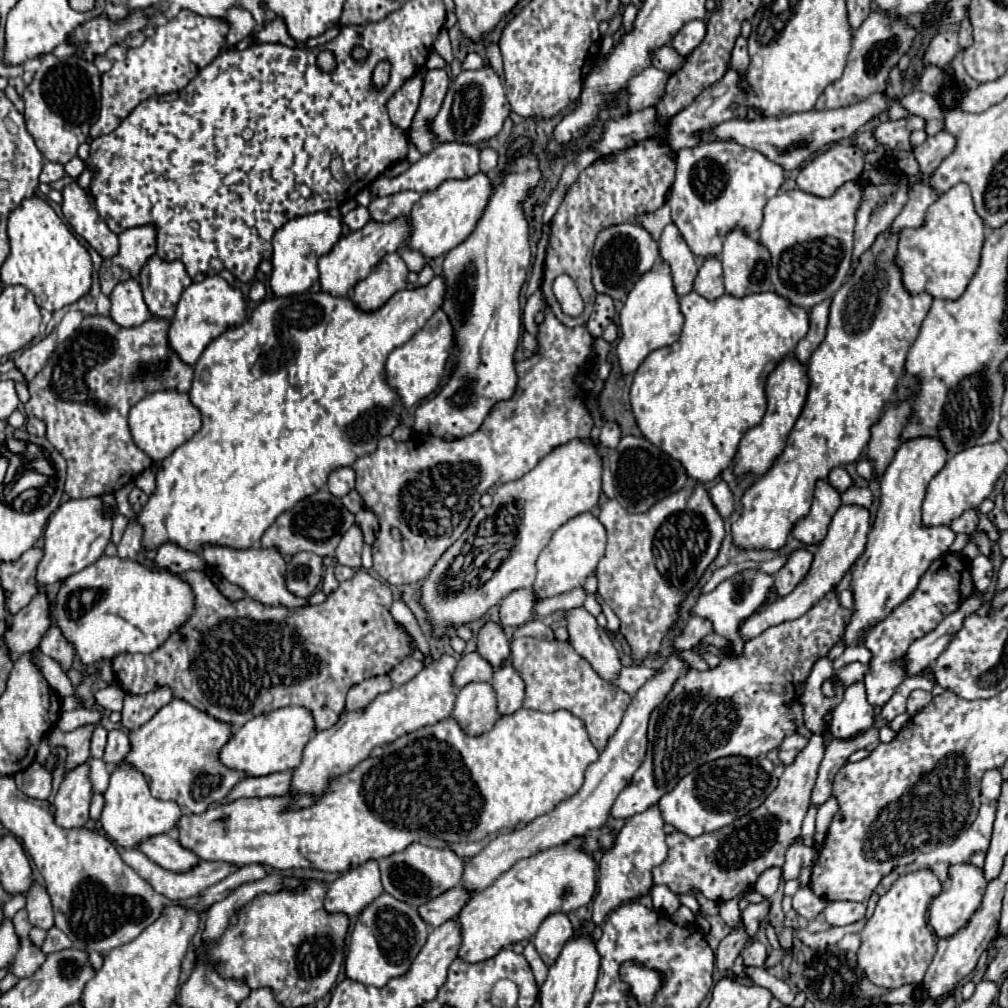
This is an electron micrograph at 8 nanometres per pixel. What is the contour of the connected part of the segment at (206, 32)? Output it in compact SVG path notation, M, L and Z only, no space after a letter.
M180 11L174 21L156 27L156 33L142 47L130 47L126 59L114 61L112 69L102 75L102 111L90 137L112 133L142 101L184 89L220 53L226 33L228 25L222 19L200 17L190 11Z

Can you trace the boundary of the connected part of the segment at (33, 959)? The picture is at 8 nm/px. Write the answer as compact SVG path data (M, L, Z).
M22 937L16 959L8 965L8 973L14 973L18 979L28 979L30 975L34 975L34 971L42 967L44 961L46 953L40 947L36 947L30 941L30 937Z

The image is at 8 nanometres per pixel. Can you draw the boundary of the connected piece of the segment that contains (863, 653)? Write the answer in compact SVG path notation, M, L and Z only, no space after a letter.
M854 645L854 647L848 647L838 659L832 661L834 669L840 669L852 661L860 661L860 663L868 663L872 659L872 653L864 647L864 645Z

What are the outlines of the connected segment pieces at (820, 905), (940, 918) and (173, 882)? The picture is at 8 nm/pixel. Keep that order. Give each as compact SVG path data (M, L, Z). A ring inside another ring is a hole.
M798 889L796 895L792 897L792 907L798 915L802 915L806 919L816 919L824 911L826 901L818 895L814 895L812 889Z
M970 863L950 867L950 887L932 901L930 911L928 911L928 923L932 925L932 929L936 931L936 935L940 939L946 939L946 937L958 933L962 927L966 927L966 923L970 921L970 915L974 915L974 911L978 911L978 907L982 905L982 895L984 895L986 885L988 883L984 879L982 869L978 869Z
M124 851L122 859L126 865L130 865L142 879L146 879L154 891L170 897L170 899L188 899L192 895L202 893L206 887L226 879L226 875L232 875L238 871L238 865L232 863L210 863L202 861L188 873L172 873L150 861L142 851Z

